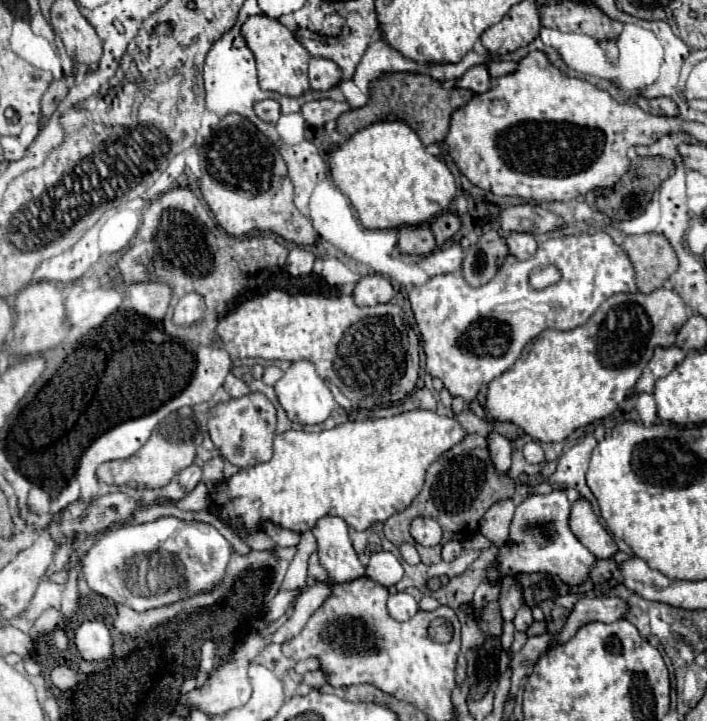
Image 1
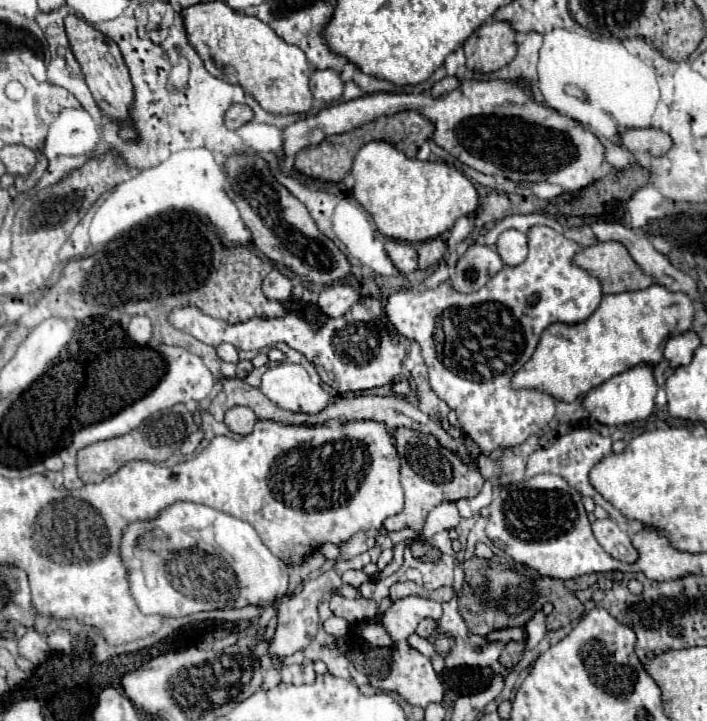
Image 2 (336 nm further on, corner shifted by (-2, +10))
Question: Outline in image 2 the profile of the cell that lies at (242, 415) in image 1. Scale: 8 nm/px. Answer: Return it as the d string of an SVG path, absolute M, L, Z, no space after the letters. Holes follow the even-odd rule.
M236 406L236 408L230 408L224 416L224 424L234 432L234 434L250 434L254 424L256 424L256 414L250 410L250 408L244 408L244 406Z

